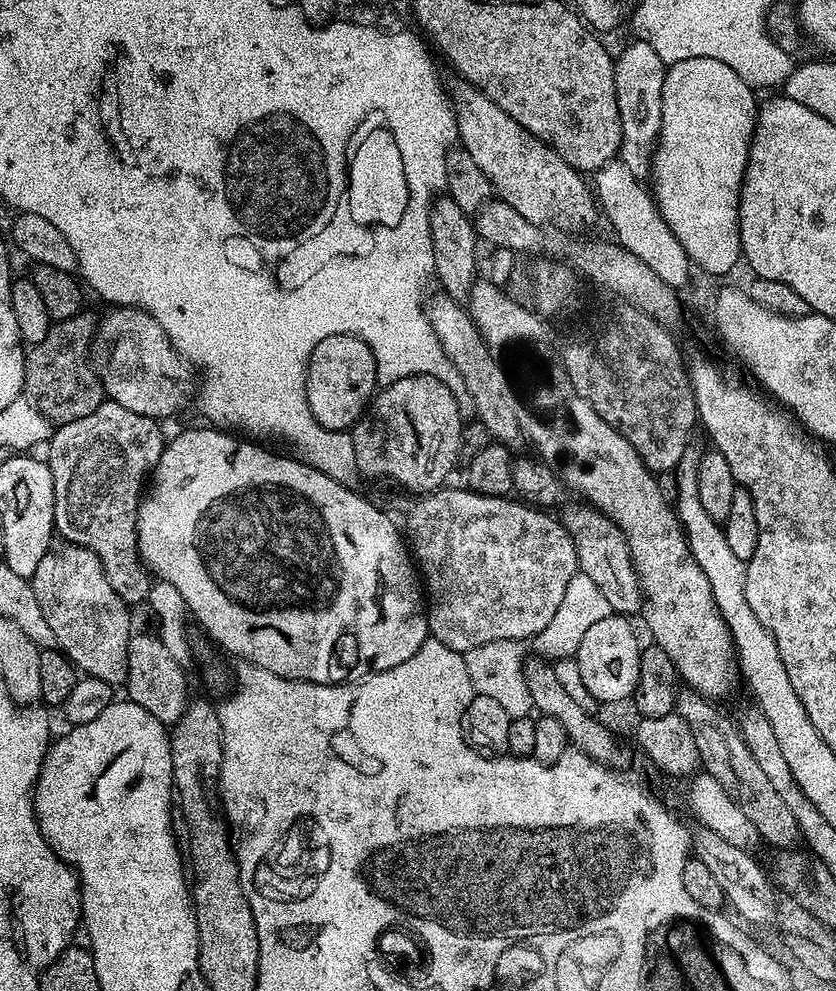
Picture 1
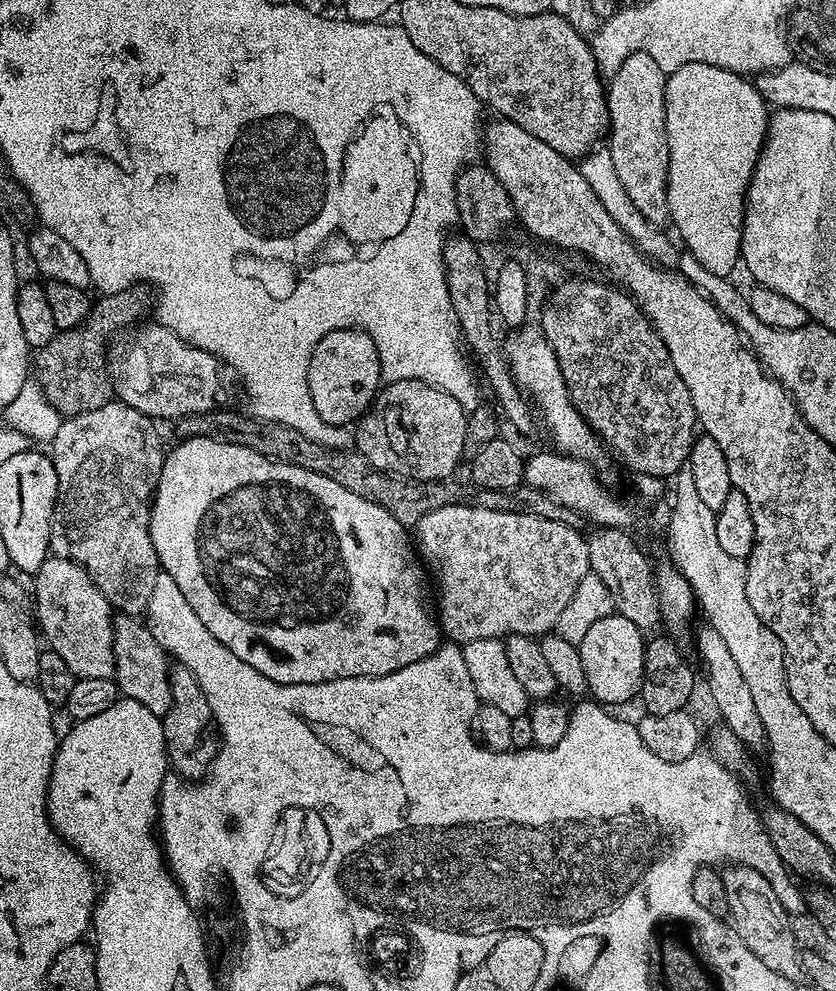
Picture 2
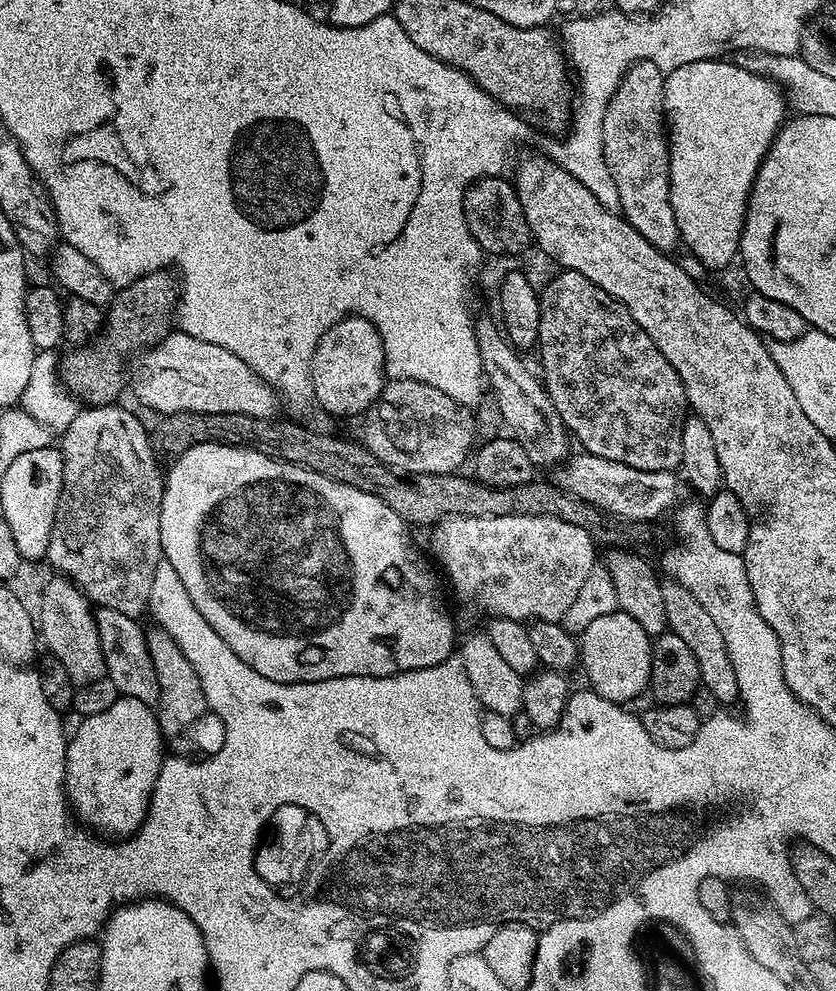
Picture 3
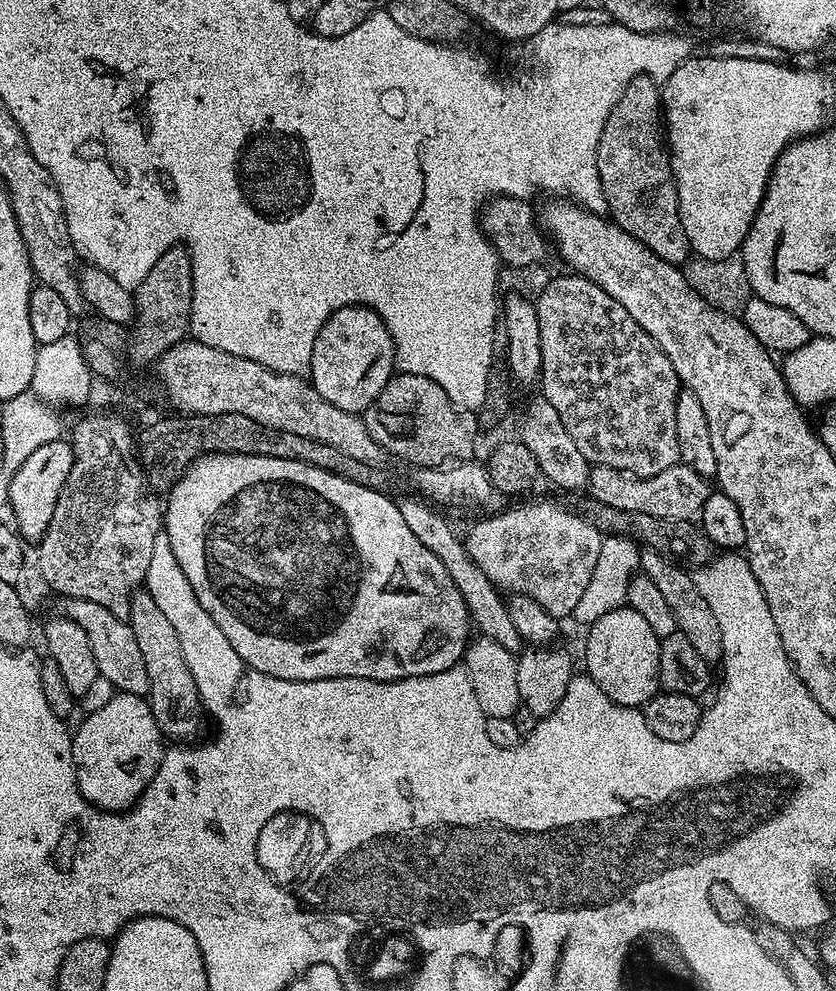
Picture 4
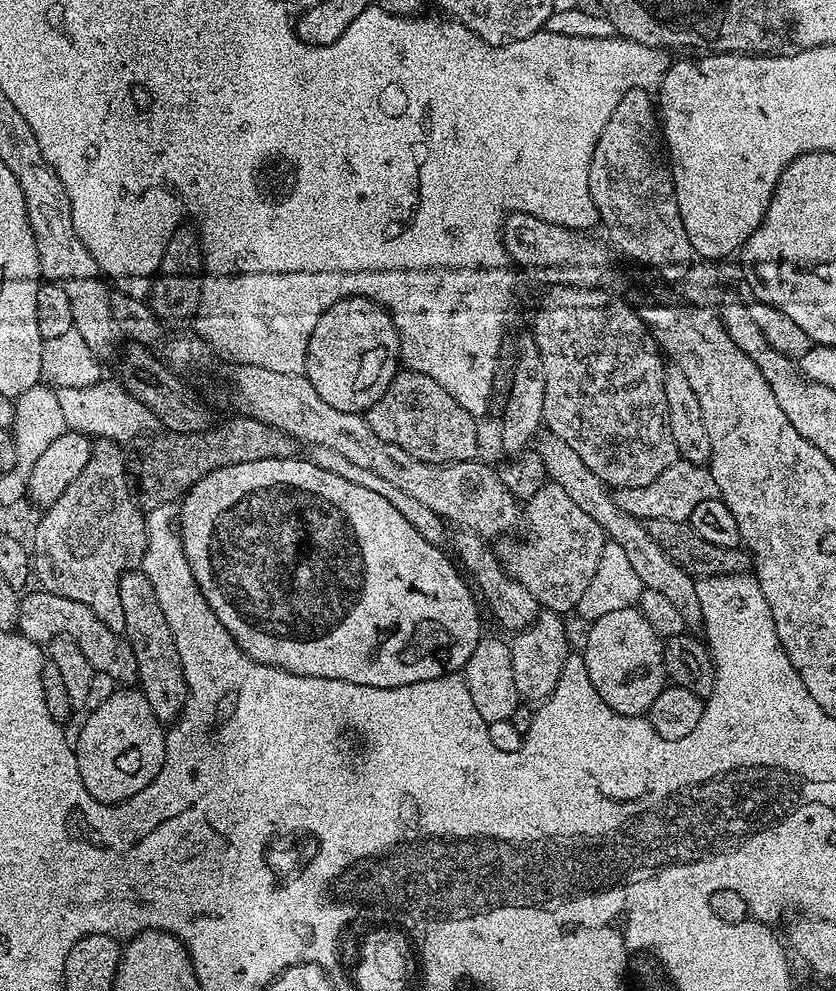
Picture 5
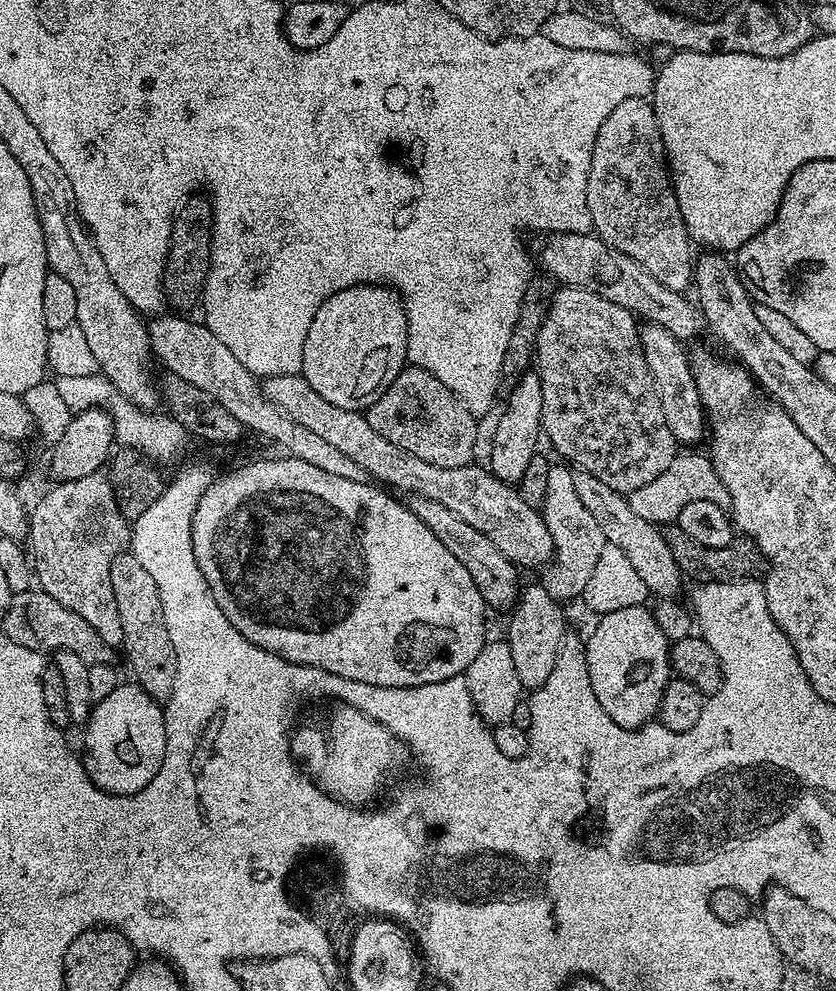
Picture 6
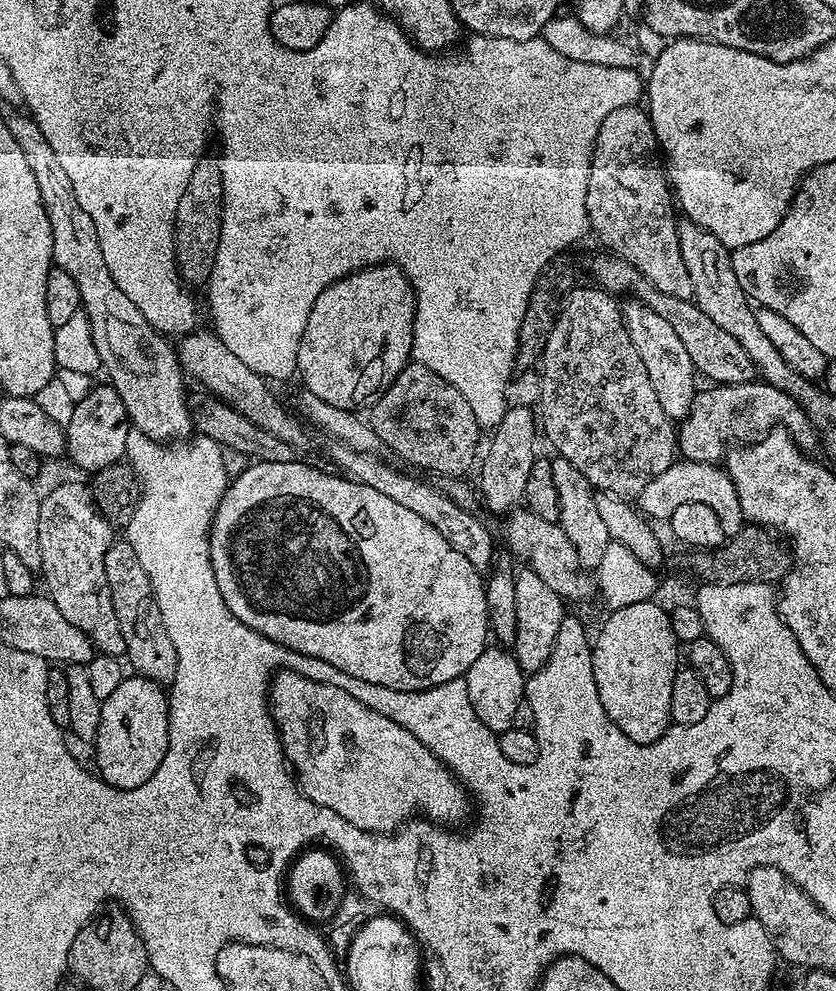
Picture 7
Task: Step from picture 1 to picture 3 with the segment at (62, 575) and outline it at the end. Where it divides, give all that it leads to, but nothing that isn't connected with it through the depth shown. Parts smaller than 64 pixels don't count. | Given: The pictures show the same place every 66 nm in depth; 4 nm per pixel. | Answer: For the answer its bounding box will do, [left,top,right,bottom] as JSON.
[38,578,105,686]

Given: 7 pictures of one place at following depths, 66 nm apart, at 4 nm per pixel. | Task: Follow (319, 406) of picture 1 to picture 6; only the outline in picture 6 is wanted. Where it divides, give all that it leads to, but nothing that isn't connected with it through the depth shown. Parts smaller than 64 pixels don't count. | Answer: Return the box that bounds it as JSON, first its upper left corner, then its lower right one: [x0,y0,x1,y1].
[300,284,408,413]

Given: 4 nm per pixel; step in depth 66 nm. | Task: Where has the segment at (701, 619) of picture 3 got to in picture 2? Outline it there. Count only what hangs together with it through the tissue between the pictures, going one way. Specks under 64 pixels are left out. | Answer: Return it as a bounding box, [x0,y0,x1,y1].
[696,626,764,750]

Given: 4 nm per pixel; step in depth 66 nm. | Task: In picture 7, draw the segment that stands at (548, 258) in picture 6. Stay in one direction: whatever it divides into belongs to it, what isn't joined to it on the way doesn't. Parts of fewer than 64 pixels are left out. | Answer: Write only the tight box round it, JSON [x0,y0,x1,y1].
[592,254,757,385]

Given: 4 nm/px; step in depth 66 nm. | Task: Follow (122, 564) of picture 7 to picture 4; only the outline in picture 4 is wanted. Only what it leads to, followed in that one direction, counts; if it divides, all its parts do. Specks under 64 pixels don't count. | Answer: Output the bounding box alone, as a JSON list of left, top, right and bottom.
[126,590,202,742]

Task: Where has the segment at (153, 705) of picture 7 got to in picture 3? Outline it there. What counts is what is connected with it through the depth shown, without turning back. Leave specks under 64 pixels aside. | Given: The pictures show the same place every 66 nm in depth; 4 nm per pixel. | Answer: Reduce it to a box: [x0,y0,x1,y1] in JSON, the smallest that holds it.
[64,696,166,838]

